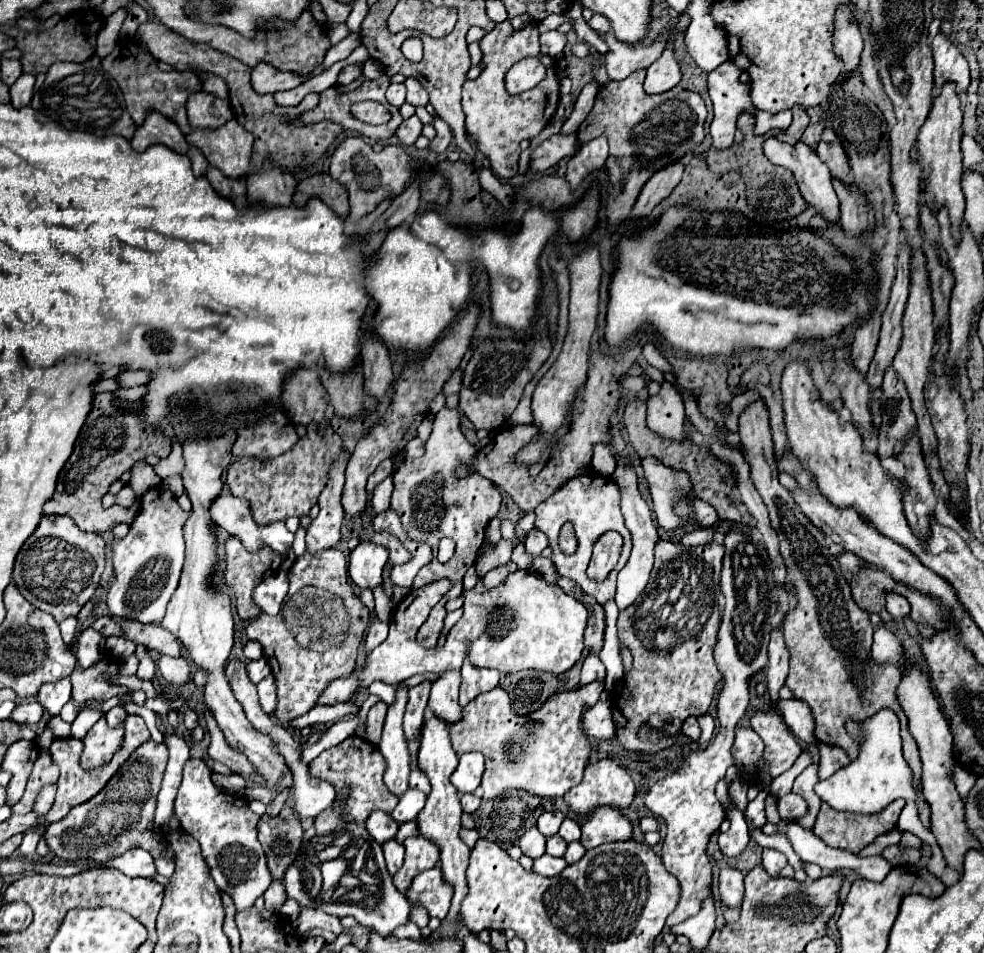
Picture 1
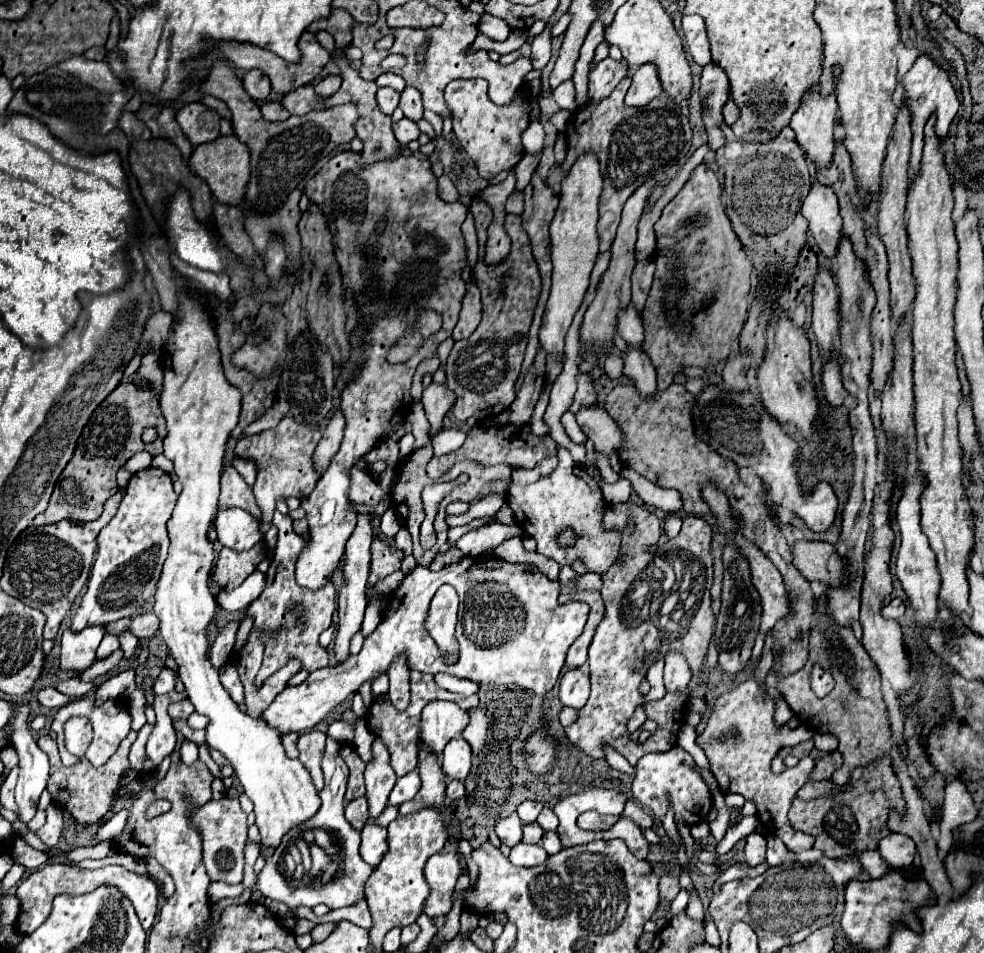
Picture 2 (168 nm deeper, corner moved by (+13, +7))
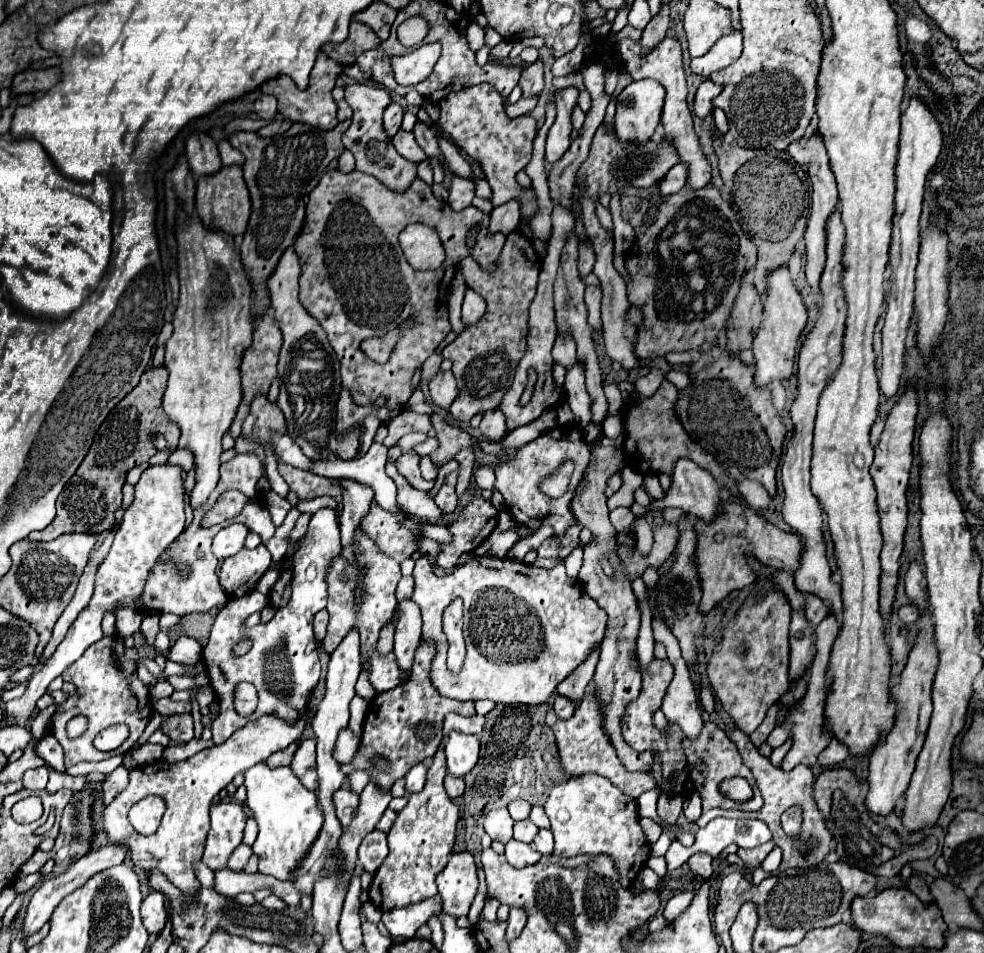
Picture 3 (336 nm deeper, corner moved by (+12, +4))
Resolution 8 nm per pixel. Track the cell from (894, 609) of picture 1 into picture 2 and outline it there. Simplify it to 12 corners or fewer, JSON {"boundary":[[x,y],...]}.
{"boundary":[[893,598],[885,608],[885,618],[901,618],[905,602]]}

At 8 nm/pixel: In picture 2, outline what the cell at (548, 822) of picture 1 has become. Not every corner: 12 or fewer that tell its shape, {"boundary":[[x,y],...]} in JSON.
{"boundary":[[521,802],[517,814],[523,824],[535,822],[541,802]]}

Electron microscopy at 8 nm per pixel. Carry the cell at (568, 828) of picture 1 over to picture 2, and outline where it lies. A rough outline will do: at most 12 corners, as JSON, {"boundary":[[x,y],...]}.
{"boundary":[[543,808],[537,824],[543,830],[557,830],[557,816]]}

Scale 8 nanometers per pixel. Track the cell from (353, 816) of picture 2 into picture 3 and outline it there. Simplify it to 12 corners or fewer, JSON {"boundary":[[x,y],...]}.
{"boundary":[[350,789],[334,793],[342,827],[356,817],[360,797]]}

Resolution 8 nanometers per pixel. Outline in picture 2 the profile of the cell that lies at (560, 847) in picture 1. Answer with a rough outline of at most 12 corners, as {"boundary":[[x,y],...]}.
{"boundary":[[537,822],[523,826],[523,842],[539,844],[543,830]]}

